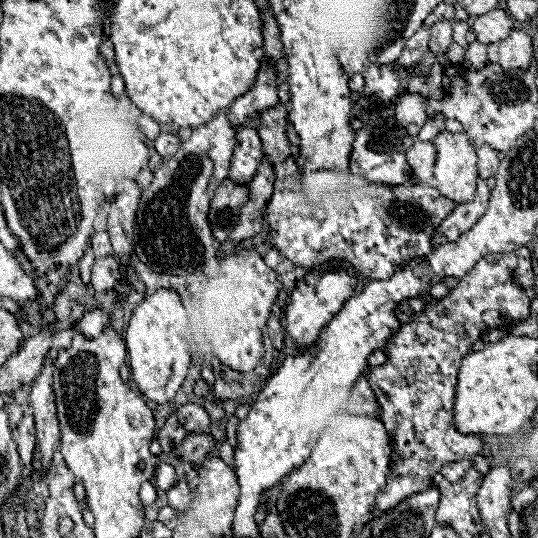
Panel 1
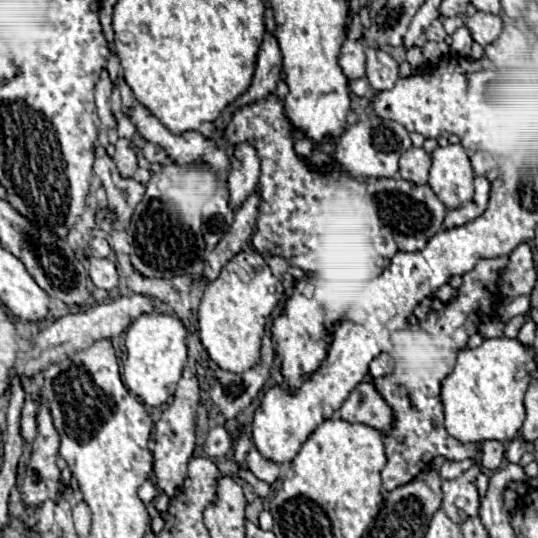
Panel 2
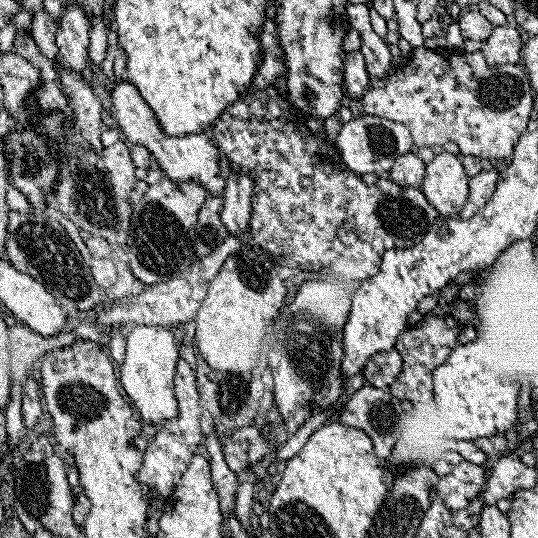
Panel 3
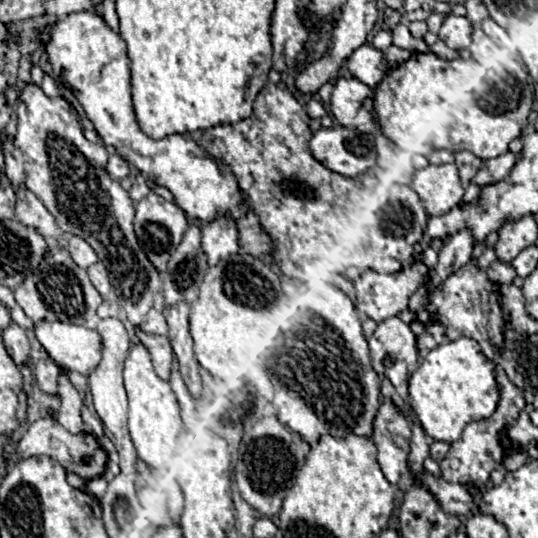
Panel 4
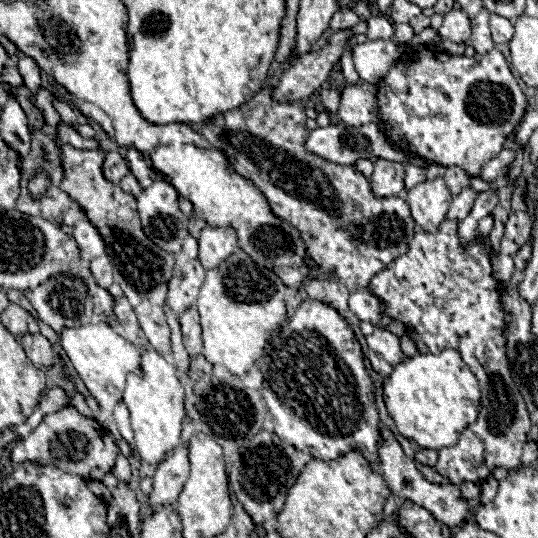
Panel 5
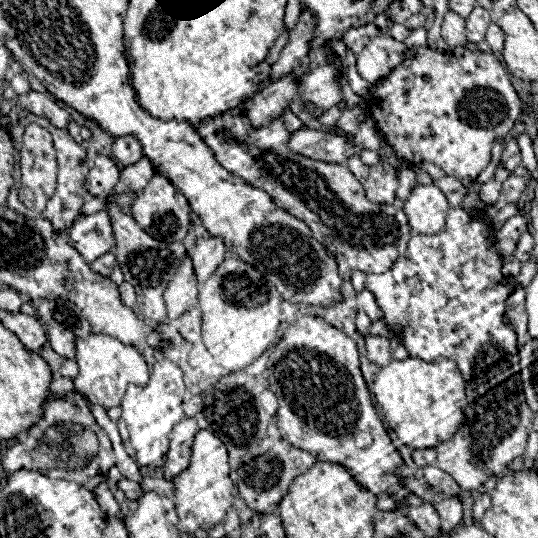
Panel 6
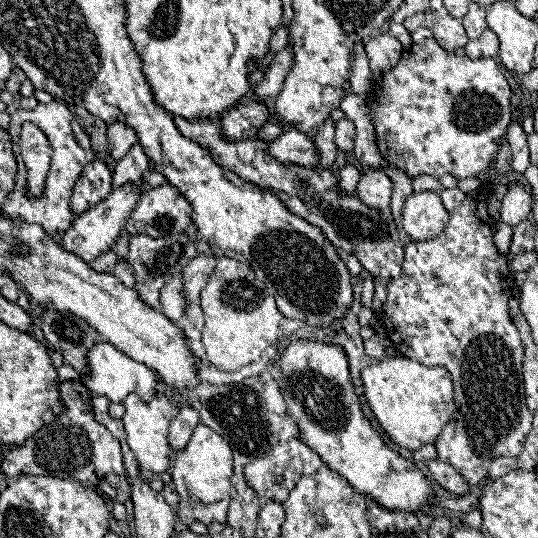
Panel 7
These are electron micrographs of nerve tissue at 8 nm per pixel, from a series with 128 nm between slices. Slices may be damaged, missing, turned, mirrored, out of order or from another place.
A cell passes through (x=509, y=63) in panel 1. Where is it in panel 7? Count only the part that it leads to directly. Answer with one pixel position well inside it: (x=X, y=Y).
(x=475, y=23)

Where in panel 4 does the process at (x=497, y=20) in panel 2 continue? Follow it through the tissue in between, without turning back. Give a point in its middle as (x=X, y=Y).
(x=457, y=32)

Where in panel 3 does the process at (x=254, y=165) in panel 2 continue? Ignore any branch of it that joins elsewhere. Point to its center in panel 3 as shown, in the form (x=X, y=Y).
(x=239, y=191)

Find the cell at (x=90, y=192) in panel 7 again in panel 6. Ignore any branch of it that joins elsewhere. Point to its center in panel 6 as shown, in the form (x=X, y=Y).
(x=103, y=179)

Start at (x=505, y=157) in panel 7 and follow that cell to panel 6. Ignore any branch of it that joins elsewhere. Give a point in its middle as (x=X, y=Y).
(x=489, y=192)

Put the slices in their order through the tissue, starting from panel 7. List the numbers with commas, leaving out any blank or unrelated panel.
7, 6, 5, 4, 3, 2, 1

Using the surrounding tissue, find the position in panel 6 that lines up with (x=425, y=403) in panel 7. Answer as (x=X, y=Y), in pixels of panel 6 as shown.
(x=425, y=403)

